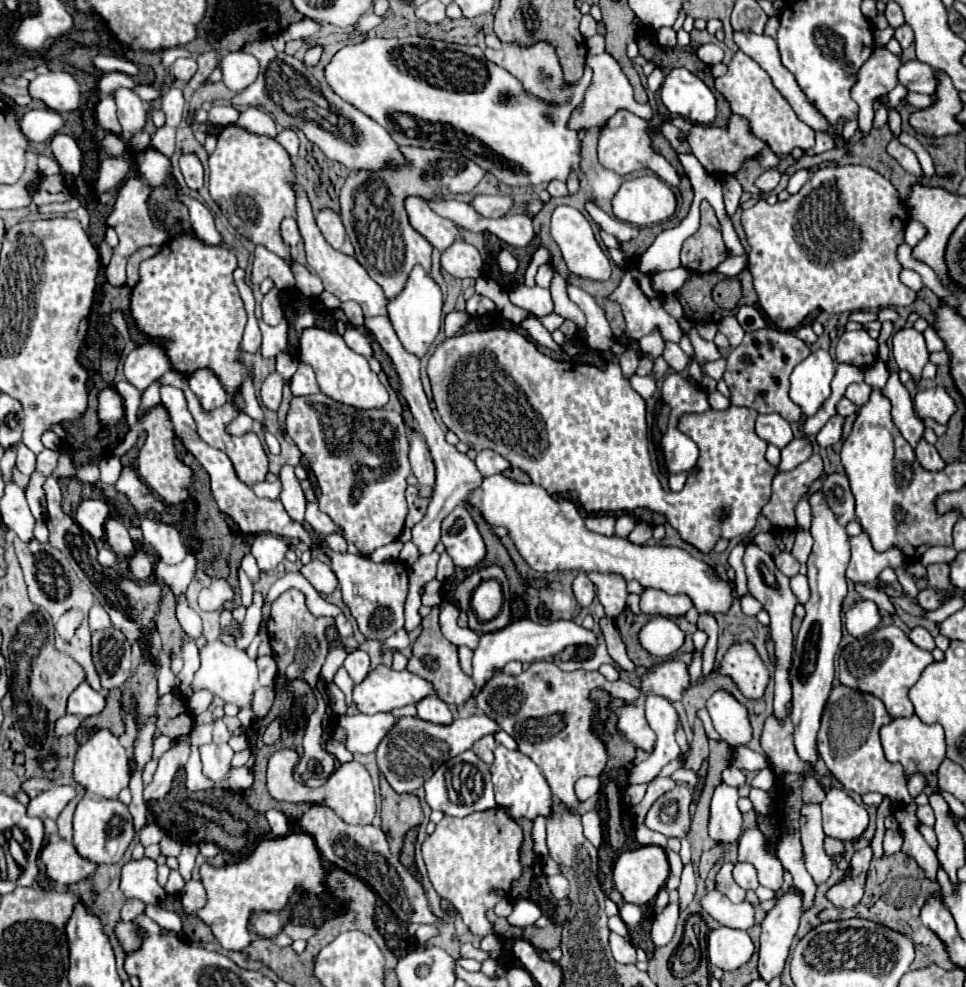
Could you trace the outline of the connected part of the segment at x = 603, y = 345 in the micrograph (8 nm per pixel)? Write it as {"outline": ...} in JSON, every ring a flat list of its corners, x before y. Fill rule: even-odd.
{"outline":[[567,284,567,293,586,316,588,346,601,352,609,350,615,340,605,312,600,309,594,298,580,287]]}

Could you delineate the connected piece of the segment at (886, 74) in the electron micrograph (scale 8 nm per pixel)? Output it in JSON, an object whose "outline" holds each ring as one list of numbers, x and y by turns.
{"outline":[[876,49,864,63,864,69,860,69,852,97,860,105,858,125,864,135,868,135,874,121,874,101,882,95,888,95,896,87,900,65,900,59,888,49]]}

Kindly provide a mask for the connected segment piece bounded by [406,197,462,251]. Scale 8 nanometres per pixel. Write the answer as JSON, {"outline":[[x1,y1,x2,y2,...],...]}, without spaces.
{"outline":[[408,197,406,209,408,209,408,217,410,217,412,227,418,233,422,233,436,249,444,251,454,241,462,239,456,223,446,219,446,217,436,215,426,201,420,201,418,197]]}

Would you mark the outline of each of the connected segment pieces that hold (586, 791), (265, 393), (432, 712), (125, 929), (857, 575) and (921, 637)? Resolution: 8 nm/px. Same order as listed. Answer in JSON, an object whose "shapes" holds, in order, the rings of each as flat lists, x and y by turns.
{"shapes":[[[582,777,576,783,576,795,584,801,590,799,592,795,596,795,600,789,600,779,598,777]],[[276,371,270,373,270,375,266,377,266,381,262,383,260,397,262,397,262,403,264,403,268,409,276,411,276,409,280,407,280,401,282,401,282,387,284,387,284,383,282,383,282,379,280,379,280,375,278,375]],[[426,697,420,701,418,707,418,717,436,725,450,725,454,721,452,709,440,699,440,697]],[[118,921,118,925,114,927,114,933,116,933,118,941,122,943,126,955,130,955,130,953,134,953,134,951,138,951,142,947,144,937,142,937,140,927,138,927,136,921,128,921,128,923]],[[860,533,856,537,850,539,852,545,852,559,848,563,848,571,846,577,852,579,854,583,872,583,878,579,880,571,886,567,906,567,908,561,904,561,904,557,900,557,900,553,896,553,896,549,890,549,886,553,876,553,868,535]],[[916,627,916,629,912,629,910,631,910,641,914,643,914,645,918,645,920,649,924,649,924,651,932,651,934,649,934,645,932,645,932,635,924,629,924,627]]]}

